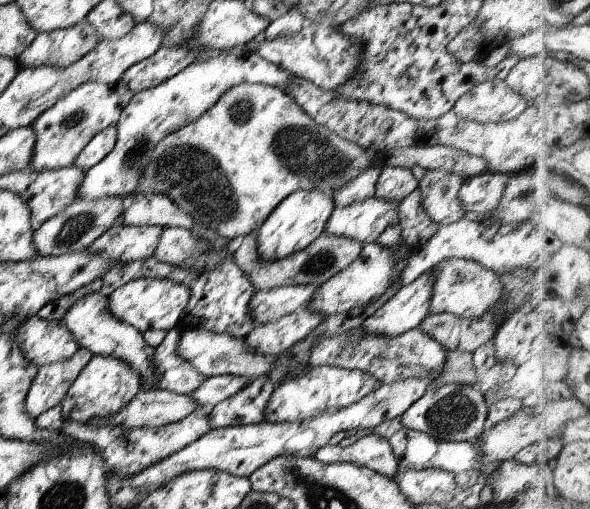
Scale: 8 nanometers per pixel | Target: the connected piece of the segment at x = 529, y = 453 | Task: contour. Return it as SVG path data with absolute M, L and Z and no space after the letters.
M542 438L521 448L513 458L525 465L550 465L557 460L565 445L565 438Z

